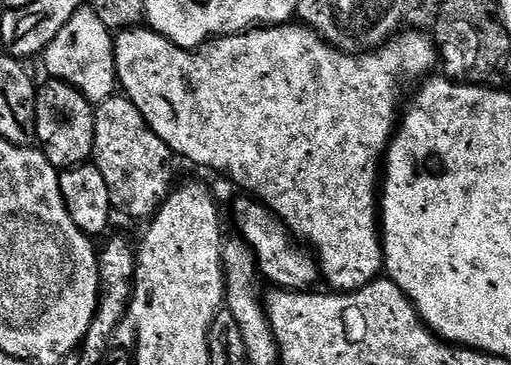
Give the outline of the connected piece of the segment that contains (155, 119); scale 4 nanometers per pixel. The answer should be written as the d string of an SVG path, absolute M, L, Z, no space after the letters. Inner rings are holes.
M265 24L260 28L242 30L239 34L222 34L211 38L195 50L184 50L152 28L123 30L116 35L113 51L117 65L117 80L124 97L141 110L147 124L169 145L174 155L182 154L197 166L214 166L222 170L231 181L245 190L250 190L262 203L284 222L294 239L315 251L315 259L320 266L324 281L329 281L334 291L352 292L366 286L383 270L383 234L379 229L379 175L383 170L383 159L395 133L397 112L397 81L406 74L409 78L424 79L429 69L439 62L439 50L434 39L417 30L398 33L389 38L376 52L353 57L341 54L328 42L316 38L314 31L305 24Z

